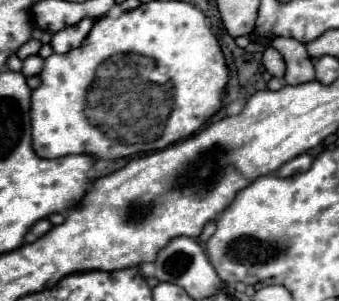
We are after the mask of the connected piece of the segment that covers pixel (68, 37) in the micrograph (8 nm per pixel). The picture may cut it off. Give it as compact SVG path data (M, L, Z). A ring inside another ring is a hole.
M85 18L79 24L63 28L57 34L53 34L53 38L51 38L53 52L61 54L61 52L71 52L73 48L79 48L85 42L85 36L89 36L93 24L95 24L95 20Z

